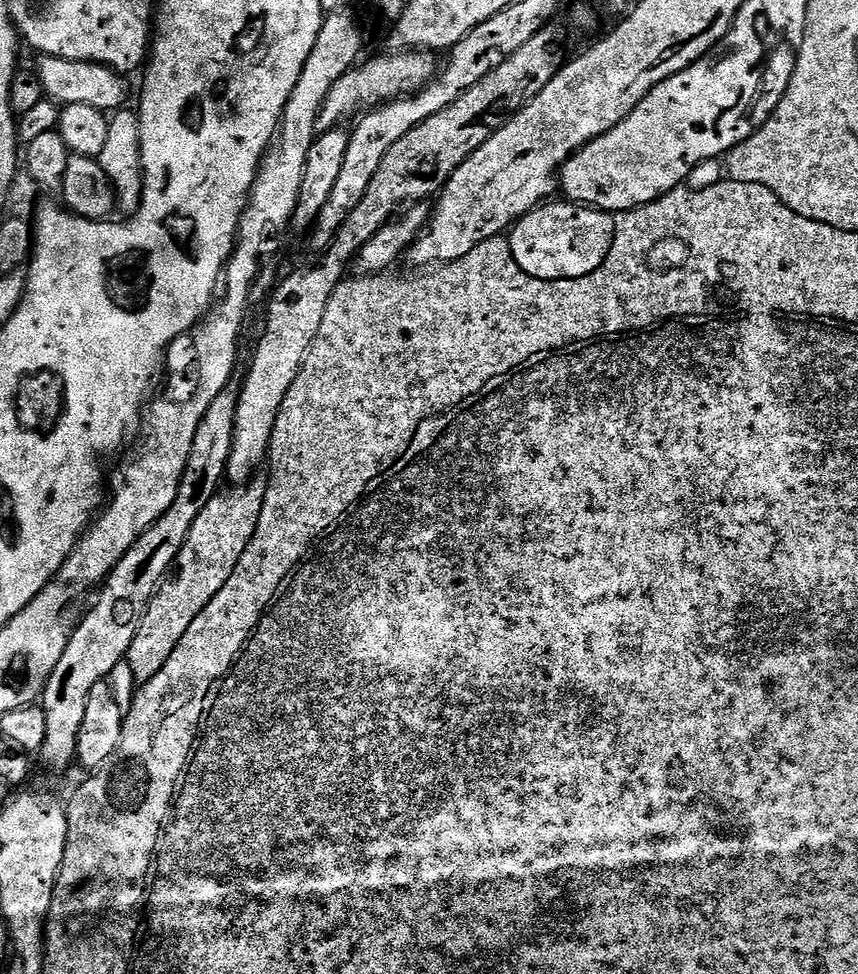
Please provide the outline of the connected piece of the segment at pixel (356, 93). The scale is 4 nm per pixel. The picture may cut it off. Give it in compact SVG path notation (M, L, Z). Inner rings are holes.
M405 50L383 55L374 60L365 59L359 66L353 67L351 72L338 78L334 86L330 86L330 94L326 94L326 102L322 102L322 110L318 114L317 133L340 128L347 116L355 117L361 110L378 108L389 100L399 100L401 96L418 93L437 75L438 60L431 52Z

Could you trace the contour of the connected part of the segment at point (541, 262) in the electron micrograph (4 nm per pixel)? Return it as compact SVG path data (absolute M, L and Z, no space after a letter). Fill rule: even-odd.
M545 202L532 212L526 213L519 222L512 225L506 238L510 242L510 250L514 254L514 262L526 274L539 280L573 280L590 275L602 266L602 262L610 254L610 246L616 233L616 216L611 212L603 212L601 208L590 208L587 204Z

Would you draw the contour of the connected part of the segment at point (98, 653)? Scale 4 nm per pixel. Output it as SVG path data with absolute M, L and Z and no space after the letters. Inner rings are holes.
M225 390L214 398L198 426L198 434L194 434L194 446L190 446L190 458L186 458L178 498L174 498L170 510L166 510L166 514L162 514L162 518L158 518L158 522L149 526L138 542L126 550L118 566L114 566L107 580L99 585L100 597L96 605L81 618L80 624L78 620L73 627L66 654L62 654L58 666L54 666L54 674L50 674L44 687L42 707L46 714L46 742L38 753L42 763L52 768L64 768L76 760L78 730L82 730L82 717L86 714L86 698L90 690L105 683L114 666L125 663L148 603L169 575L186 534L190 534L190 526L194 526L194 518L198 518L200 511L216 496L221 487L220 479L225 479L234 438L237 399L237 393L232 390Z

